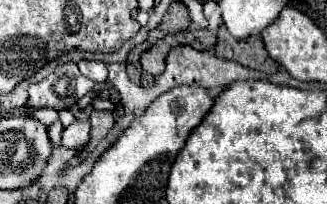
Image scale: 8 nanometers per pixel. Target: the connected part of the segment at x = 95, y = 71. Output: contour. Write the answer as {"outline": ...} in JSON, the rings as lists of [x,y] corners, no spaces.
{"outline":[[[81,59],[79,63],[79,69],[85,77],[93,79],[95,83],[103,83],[107,79],[107,65],[103,61],[87,61],[87,59]]]}

